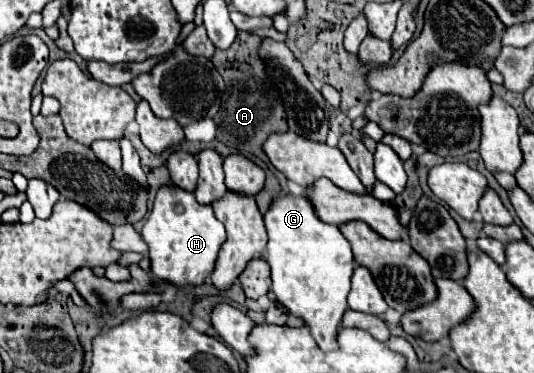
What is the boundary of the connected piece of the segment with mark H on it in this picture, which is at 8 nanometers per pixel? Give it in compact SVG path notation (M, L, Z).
M167 184L157 190L141 236L149 246L151 270L159 280L167 280L175 286L201 284L205 274L215 266L217 252L225 240L225 226L215 218L211 206L201 206L195 200L193 192Z

